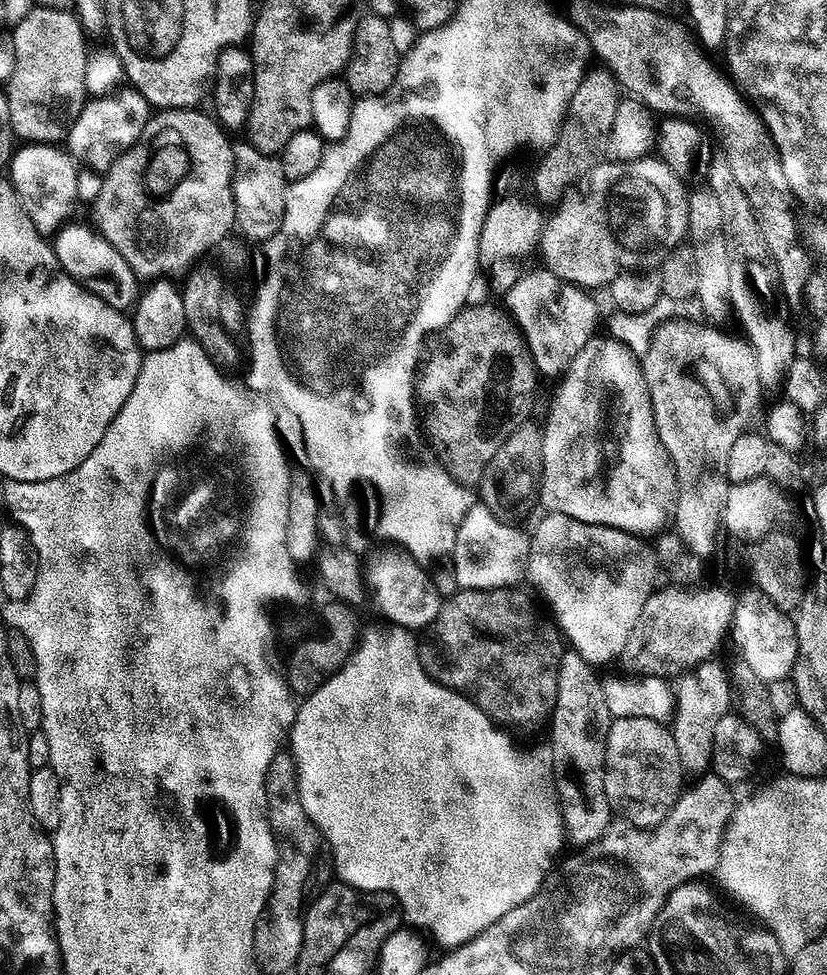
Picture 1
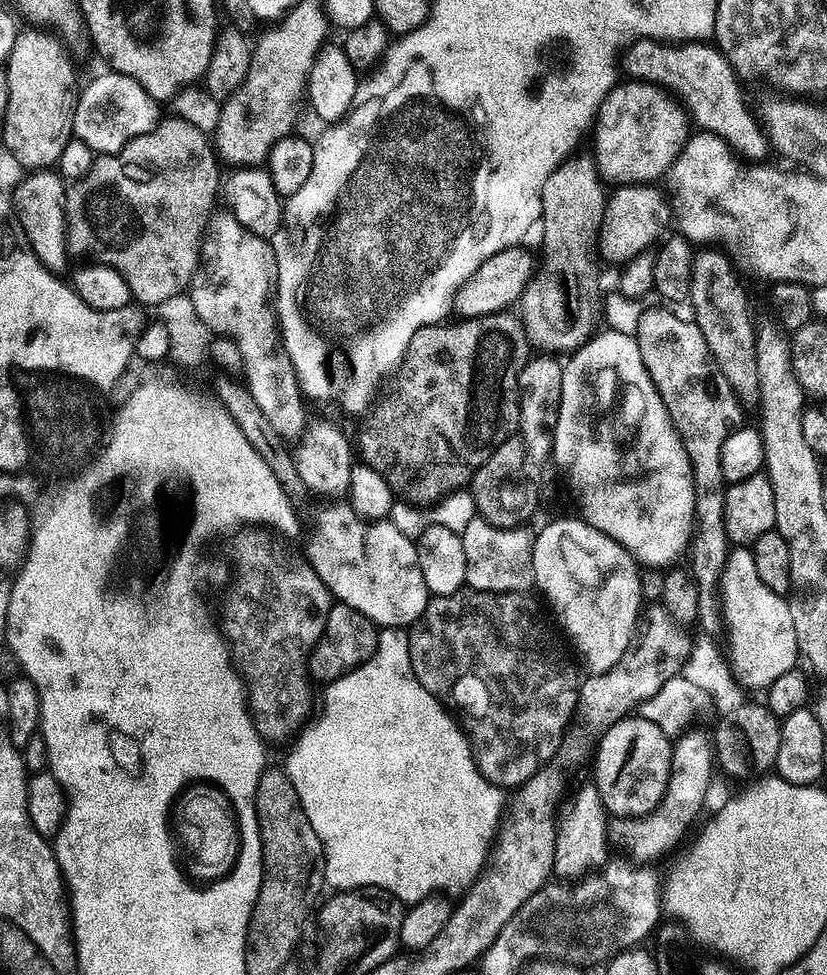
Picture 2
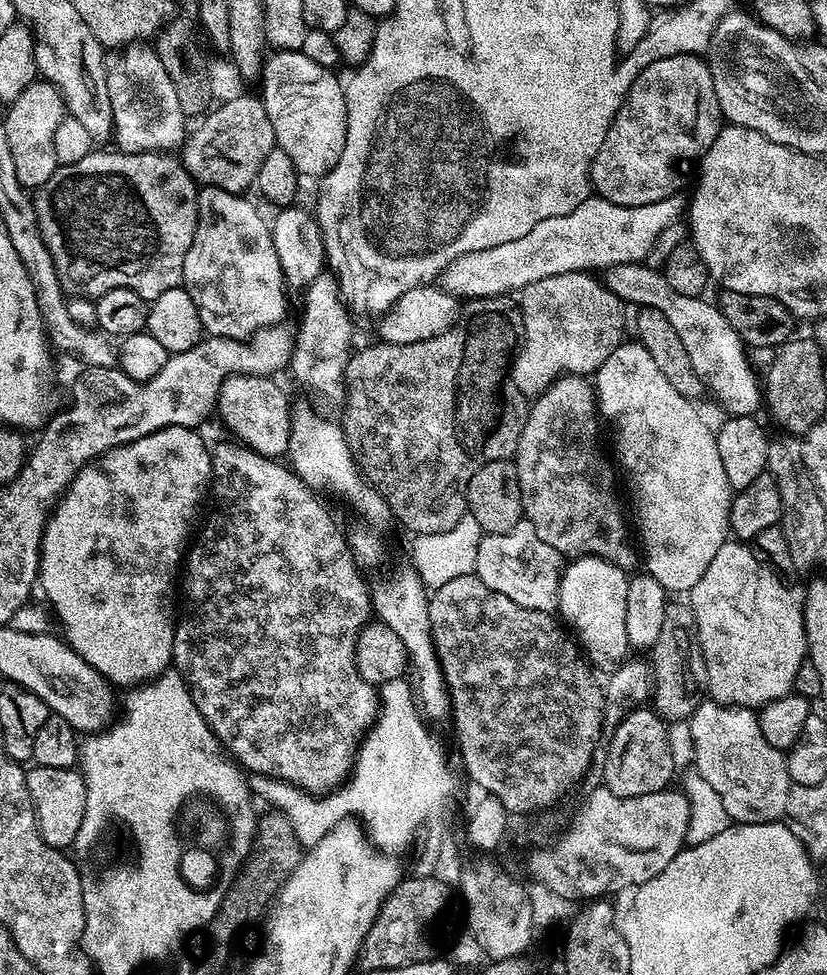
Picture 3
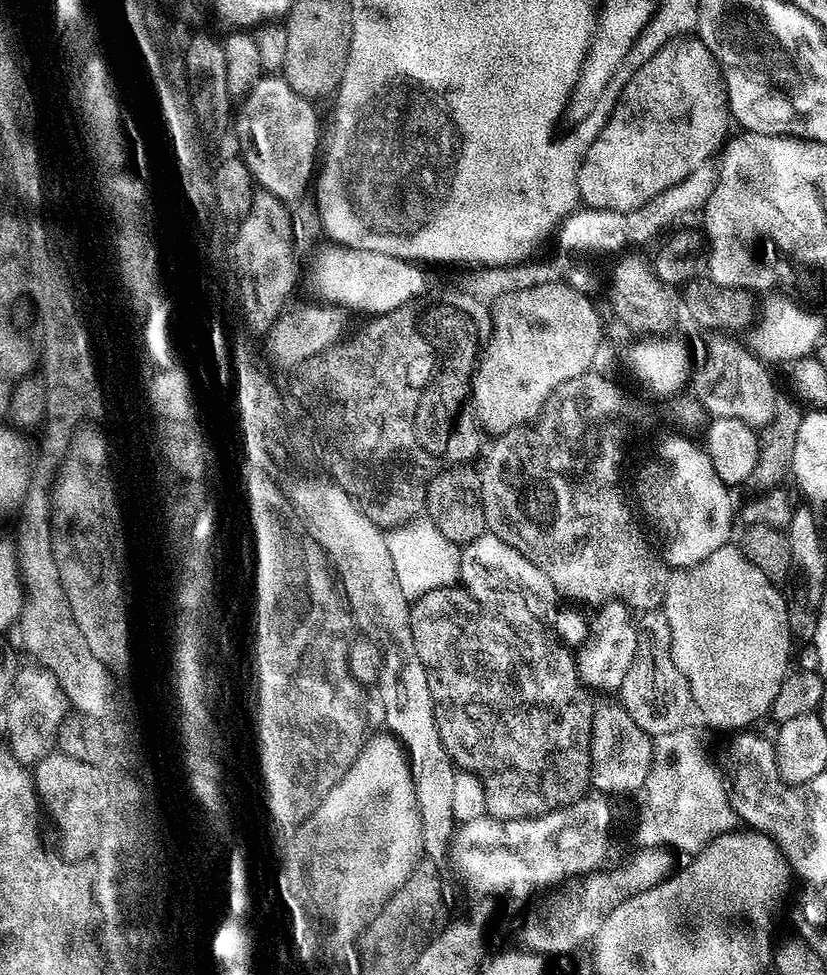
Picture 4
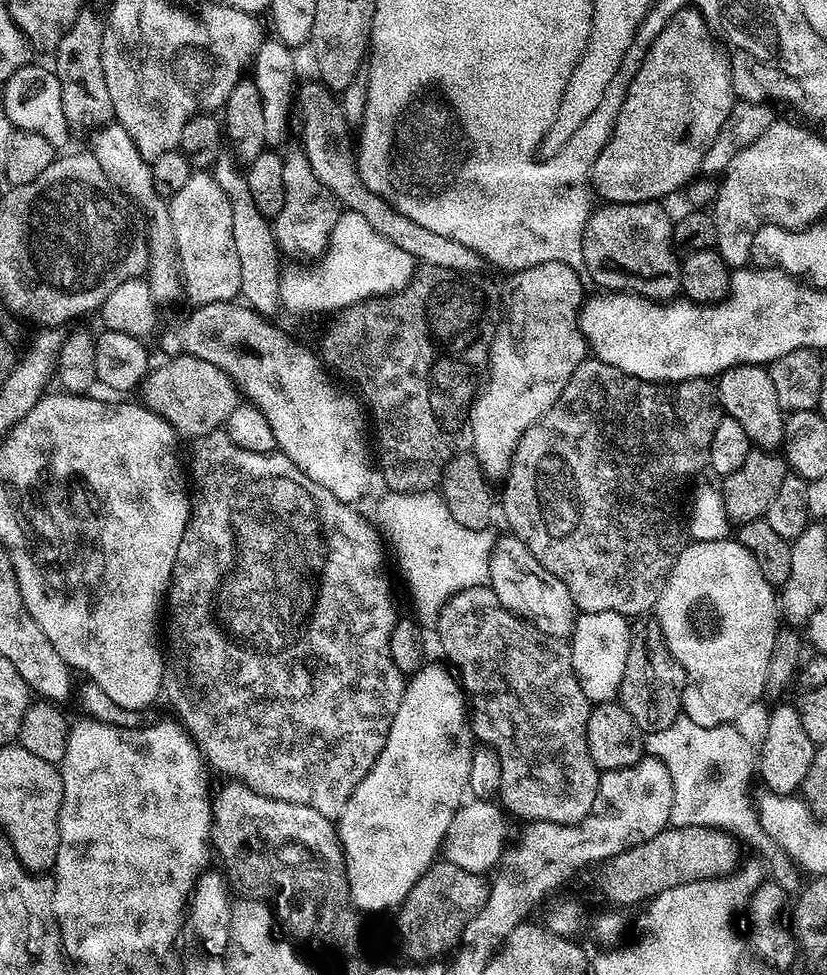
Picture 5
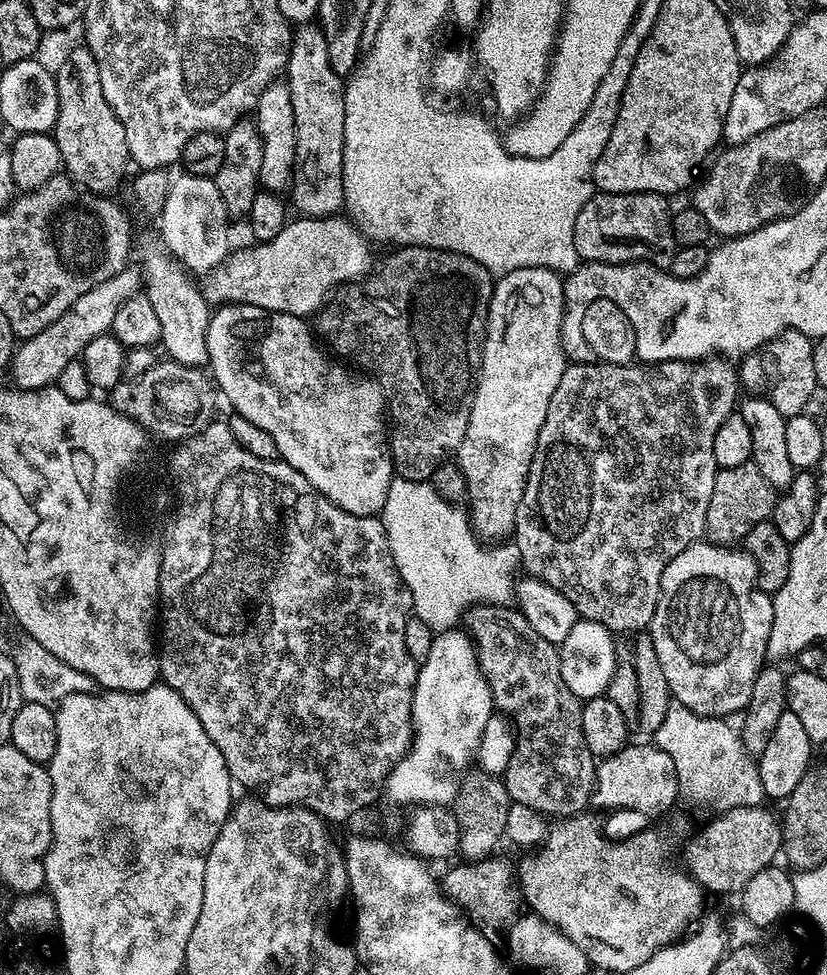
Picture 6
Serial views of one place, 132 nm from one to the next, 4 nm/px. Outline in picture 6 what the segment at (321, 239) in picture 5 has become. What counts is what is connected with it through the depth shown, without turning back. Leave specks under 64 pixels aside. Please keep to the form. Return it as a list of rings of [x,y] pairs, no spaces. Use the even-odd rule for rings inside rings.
[[[315,23],[299,25],[292,34],[292,49],[288,51],[286,83],[290,90],[290,103],[294,105],[294,166],[290,181],[291,207],[297,208],[301,217],[327,217],[337,215],[344,202],[344,86],[345,81],[330,66],[326,54],[326,38]]]

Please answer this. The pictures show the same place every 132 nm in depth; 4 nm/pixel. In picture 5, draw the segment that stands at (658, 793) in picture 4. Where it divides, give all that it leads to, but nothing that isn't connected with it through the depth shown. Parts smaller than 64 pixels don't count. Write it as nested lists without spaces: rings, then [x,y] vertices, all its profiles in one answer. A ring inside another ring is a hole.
[[[681,715],[666,730],[649,733],[645,737],[645,751],[661,760],[671,776],[673,827],[715,828],[733,835],[758,852],[769,868],[771,881],[780,885],[790,898],[803,891],[806,880],[800,866],[766,834],[756,816],[750,790],[756,770],[756,750],[742,731],[732,724],[698,726],[698,722]]]

